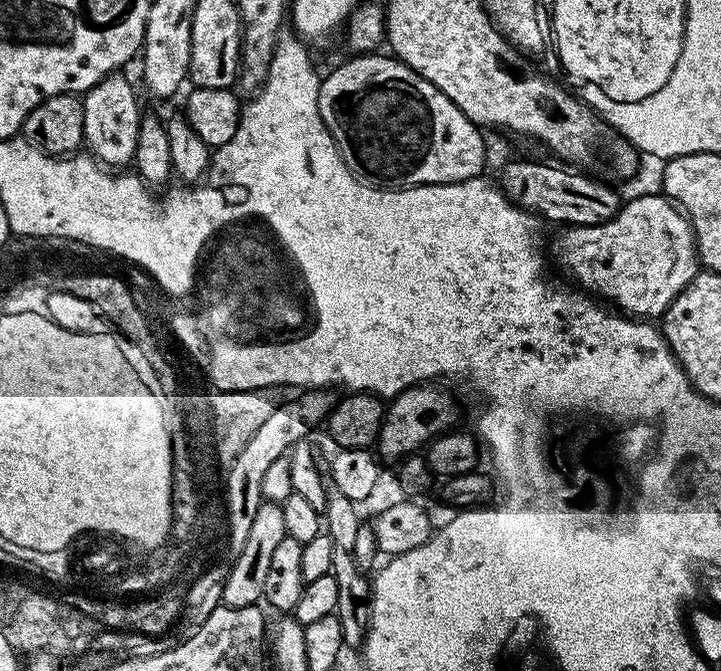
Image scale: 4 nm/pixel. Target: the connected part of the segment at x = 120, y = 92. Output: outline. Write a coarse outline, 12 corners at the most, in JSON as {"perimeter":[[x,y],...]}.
{"perimeter":[[123,71],[83,93],[84,144],[101,165],[136,159],[142,109]]}

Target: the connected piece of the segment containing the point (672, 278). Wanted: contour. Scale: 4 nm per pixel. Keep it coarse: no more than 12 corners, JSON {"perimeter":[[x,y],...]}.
{"perimeter":[[663,194],[556,240],[583,291],[663,317],[696,236]]}

